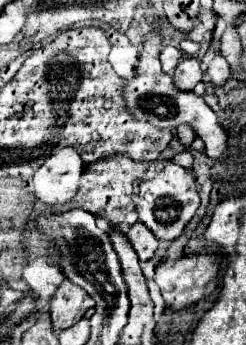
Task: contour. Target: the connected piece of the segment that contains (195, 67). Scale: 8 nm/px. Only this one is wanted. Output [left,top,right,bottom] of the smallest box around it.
[174,58,202,92]

